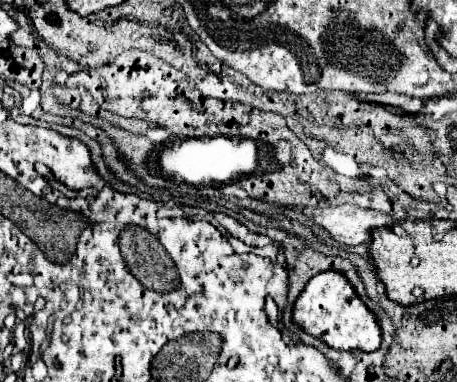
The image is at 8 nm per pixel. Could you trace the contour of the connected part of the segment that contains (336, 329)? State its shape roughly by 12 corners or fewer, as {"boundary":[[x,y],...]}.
{"boundary":[[319,272],[293,320],[335,350],[373,352],[381,326],[341,272]]}

